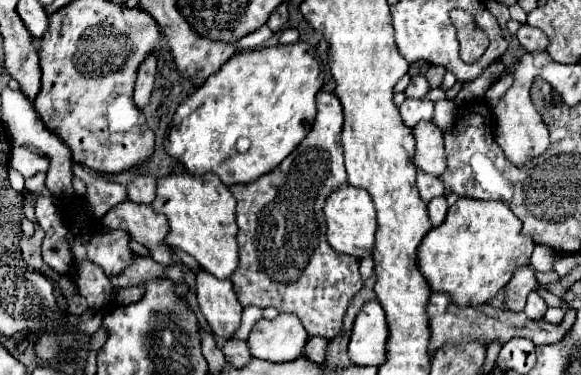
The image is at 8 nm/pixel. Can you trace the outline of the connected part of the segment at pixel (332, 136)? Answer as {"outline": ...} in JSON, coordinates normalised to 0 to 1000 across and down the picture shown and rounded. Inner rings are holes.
{"outline":[[[547,245],[544,256],[547,304],[537,347],[516,379],[516,389],[485,427],[468,459],[448,469],[430,491],[403,491],[396,512],[406,528],[406,597],[410,597],[410,661],[413,704],[396,736],[403,752],[406,795],[417,816],[472,816],[482,832],[509,837],[534,896],[554,896],[571,907],[589,875],[589,843],[606,789],[623,768],[620,693],[602,677],[578,672],[561,640],[561,592],[554,549],[571,507],[596,485],[592,416],[585,384],[589,352],[589,283],[575,245]]]}

